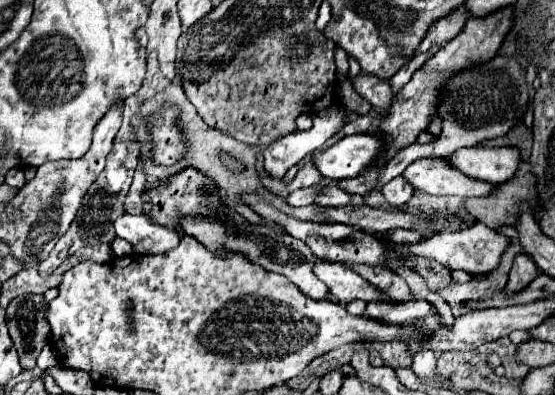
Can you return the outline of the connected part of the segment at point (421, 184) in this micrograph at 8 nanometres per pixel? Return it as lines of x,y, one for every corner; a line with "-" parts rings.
421,158
409,164
403,178
417,190
435,196
485,196
495,190
495,184
487,184
469,178
455,168
451,168
445,158

